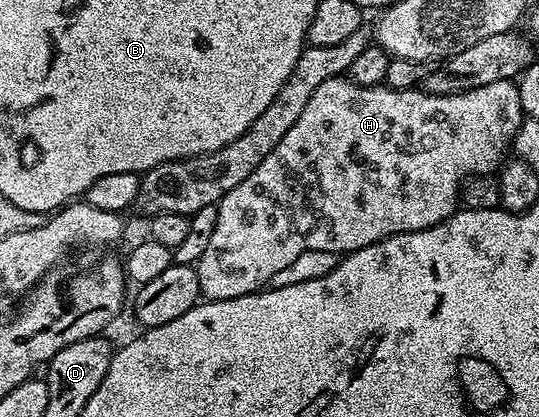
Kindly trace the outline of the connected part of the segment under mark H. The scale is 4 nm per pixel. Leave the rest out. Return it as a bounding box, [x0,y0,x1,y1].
[196,75,523,301]

